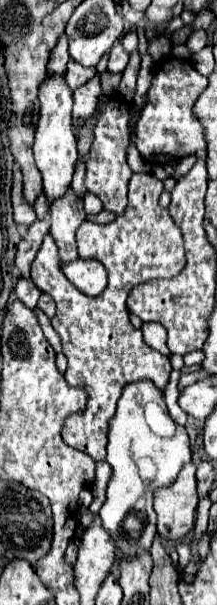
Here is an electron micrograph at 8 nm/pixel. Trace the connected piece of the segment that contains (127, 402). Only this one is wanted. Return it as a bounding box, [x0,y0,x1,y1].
[99,381,191,569]

